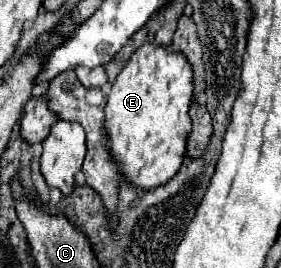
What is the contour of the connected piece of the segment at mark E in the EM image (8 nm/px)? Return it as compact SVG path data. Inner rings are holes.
M153 42L137 48L115 78L105 106L109 150L135 186L143 190L155 188L179 170L191 134L189 106L193 96L193 68L185 54Z

